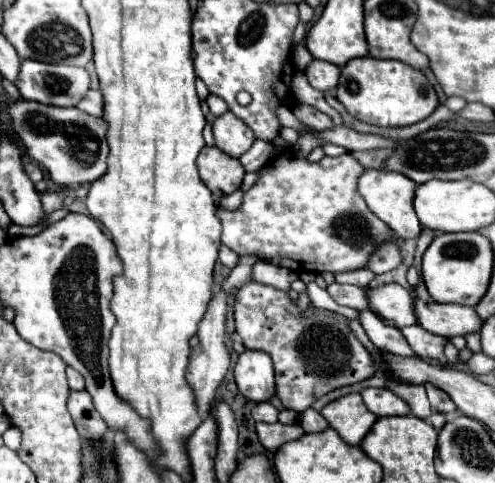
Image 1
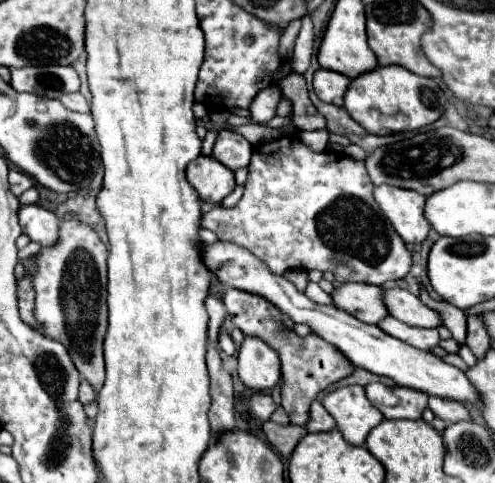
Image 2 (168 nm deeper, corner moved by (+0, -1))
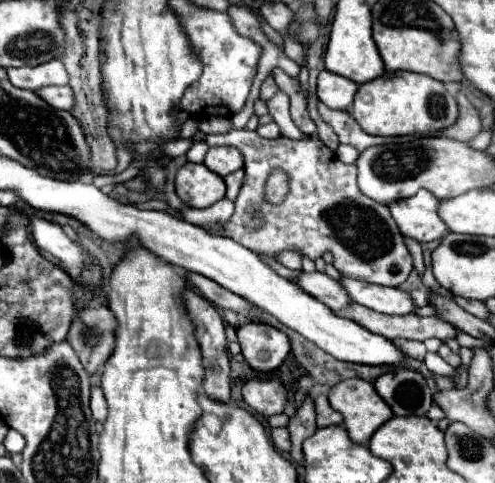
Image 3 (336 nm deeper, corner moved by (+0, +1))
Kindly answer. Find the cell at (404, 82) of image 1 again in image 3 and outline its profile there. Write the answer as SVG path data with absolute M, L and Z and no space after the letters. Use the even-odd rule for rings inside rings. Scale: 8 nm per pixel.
M399 71L395 75L385 73L383 77L359 85L351 115L369 135L431 135L435 131L451 127L457 121L459 105L441 81L429 75Z

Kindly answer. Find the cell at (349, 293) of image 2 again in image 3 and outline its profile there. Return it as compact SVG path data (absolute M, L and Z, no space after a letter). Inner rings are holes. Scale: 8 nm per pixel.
M299 271L299 275L293 279L293 283L301 291L309 293L311 297L315 297L317 301L325 303L329 309L339 311L341 307L351 303L347 293L343 293L343 287L335 279L325 275L325 273L319 273L319 271L313 271L313 273Z

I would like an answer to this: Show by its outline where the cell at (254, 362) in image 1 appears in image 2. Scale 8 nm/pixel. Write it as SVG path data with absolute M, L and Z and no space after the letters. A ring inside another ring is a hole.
M245 337L239 347L239 379L255 391L273 389L279 379L279 355L267 347L261 339Z

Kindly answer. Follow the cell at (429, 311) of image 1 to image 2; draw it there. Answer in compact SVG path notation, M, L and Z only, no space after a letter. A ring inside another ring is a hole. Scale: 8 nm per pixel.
M393 287L385 289L385 305L389 307L389 315L401 319L413 327L431 327L437 329L443 325L443 317L439 311L421 303L421 299L405 289Z

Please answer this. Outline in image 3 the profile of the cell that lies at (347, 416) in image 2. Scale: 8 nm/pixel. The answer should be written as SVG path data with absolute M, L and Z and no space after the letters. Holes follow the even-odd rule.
M357 377L337 383L329 393L329 403L343 415L343 425L355 443L369 443L371 435L393 417L375 387Z

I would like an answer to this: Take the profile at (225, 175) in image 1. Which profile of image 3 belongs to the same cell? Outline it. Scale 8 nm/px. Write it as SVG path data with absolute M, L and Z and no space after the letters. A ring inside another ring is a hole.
M185 163L177 171L175 189L183 203L199 209L211 207L225 197L225 181L197 163Z

